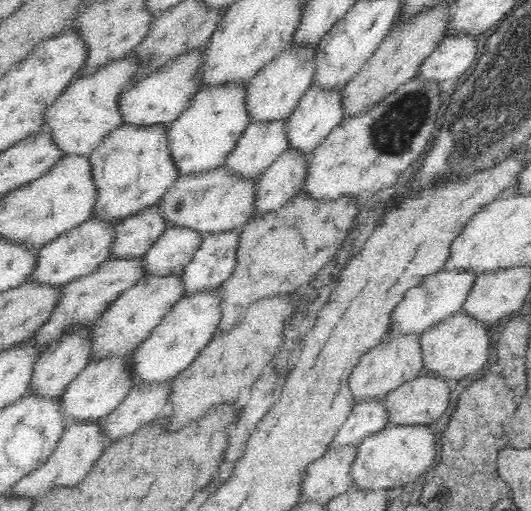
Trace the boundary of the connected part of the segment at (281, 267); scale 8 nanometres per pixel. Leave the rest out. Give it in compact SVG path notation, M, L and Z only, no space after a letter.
M297 194L280 209L246 222L239 230L235 250L236 264L231 275L219 286L220 316L216 333L228 330L246 311L261 299L294 294L298 286L310 278L334 256L342 238L352 226L356 206L350 197L312 201Z

